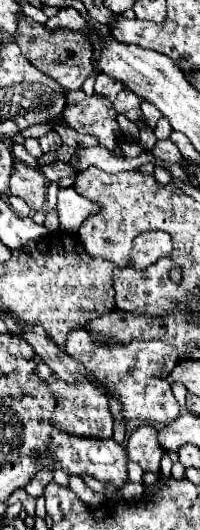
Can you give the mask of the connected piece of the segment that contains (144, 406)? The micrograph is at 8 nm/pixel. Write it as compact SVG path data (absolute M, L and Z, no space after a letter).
M80 326L68 334L64 350L78 362L82 362L88 370L92 370L100 382L120 396L122 412L128 420L138 422L156 422L168 424L178 418L180 406L172 394L168 384L168 374L174 370L176 362L180 362L180 354L168 342L152 340L152 342L138 342L132 340L130 344L96 344L88 326Z

